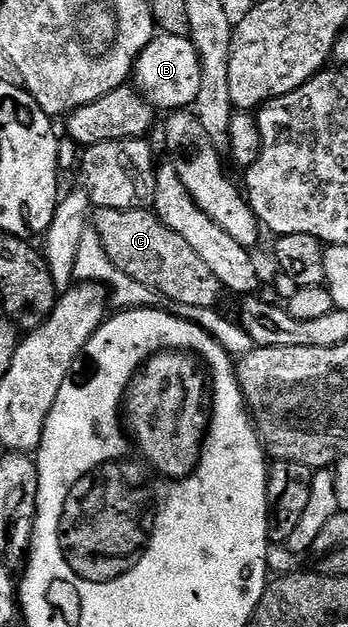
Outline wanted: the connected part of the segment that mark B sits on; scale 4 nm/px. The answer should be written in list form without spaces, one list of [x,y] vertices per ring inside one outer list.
[[[159,33],[135,60],[133,85],[156,110],[190,110],[201,87],[201,63],[190,37]]]

